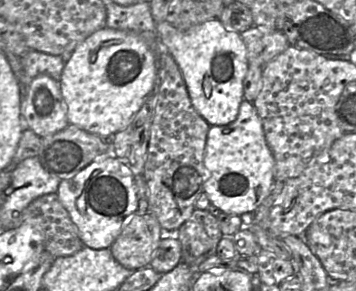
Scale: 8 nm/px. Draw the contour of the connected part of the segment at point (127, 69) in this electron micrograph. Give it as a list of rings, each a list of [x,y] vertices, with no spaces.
[[[104,27],[77,45],[65,63],[60,91],[69,124],[101,138],[125,129],[151,93],[156,57],[135,32]]]

